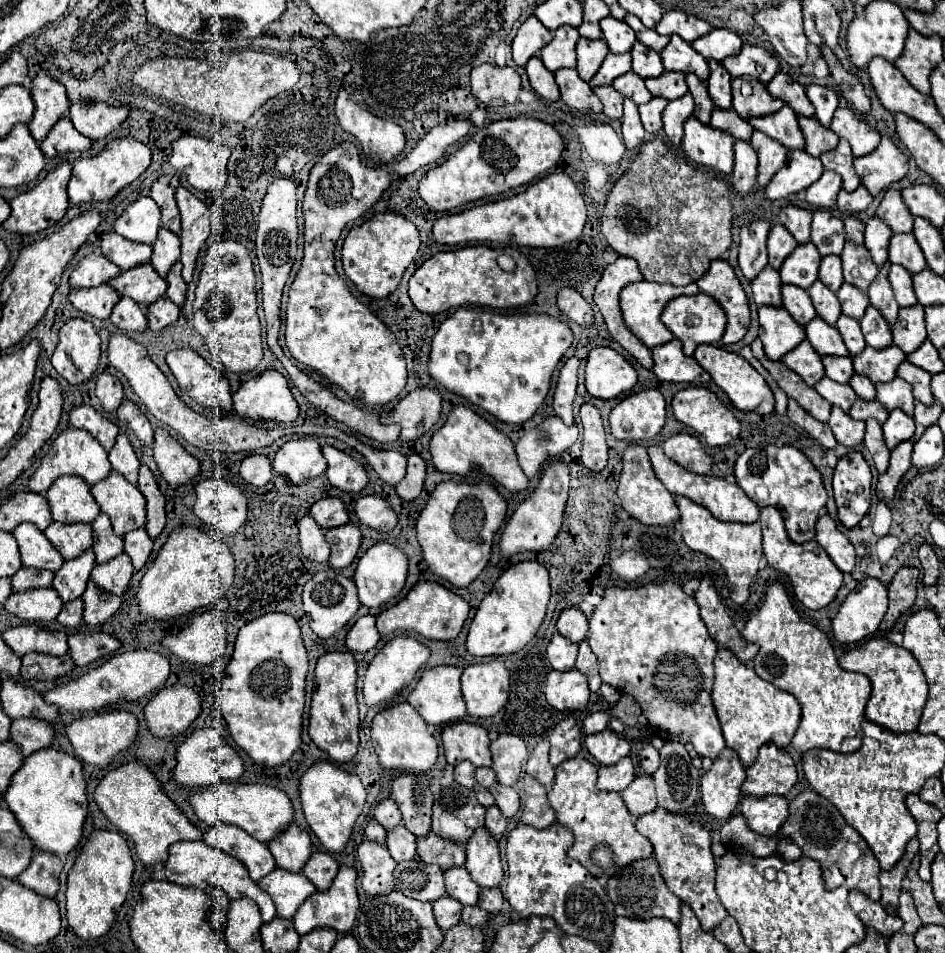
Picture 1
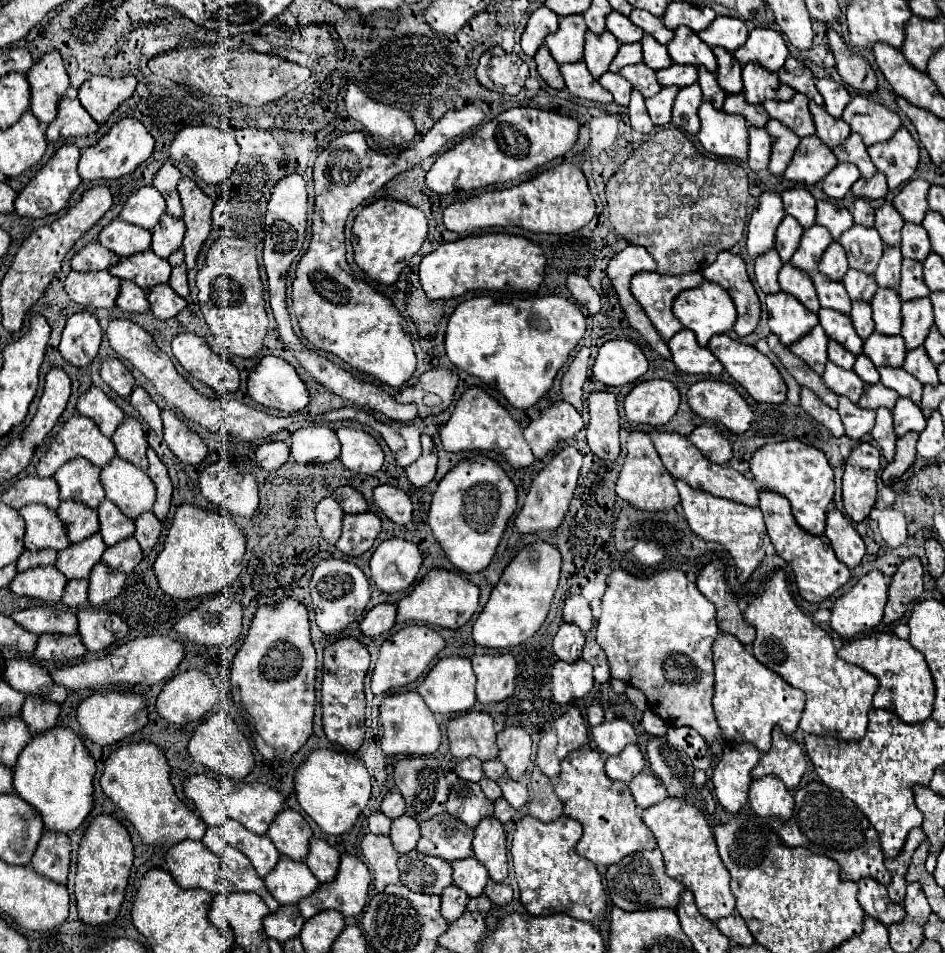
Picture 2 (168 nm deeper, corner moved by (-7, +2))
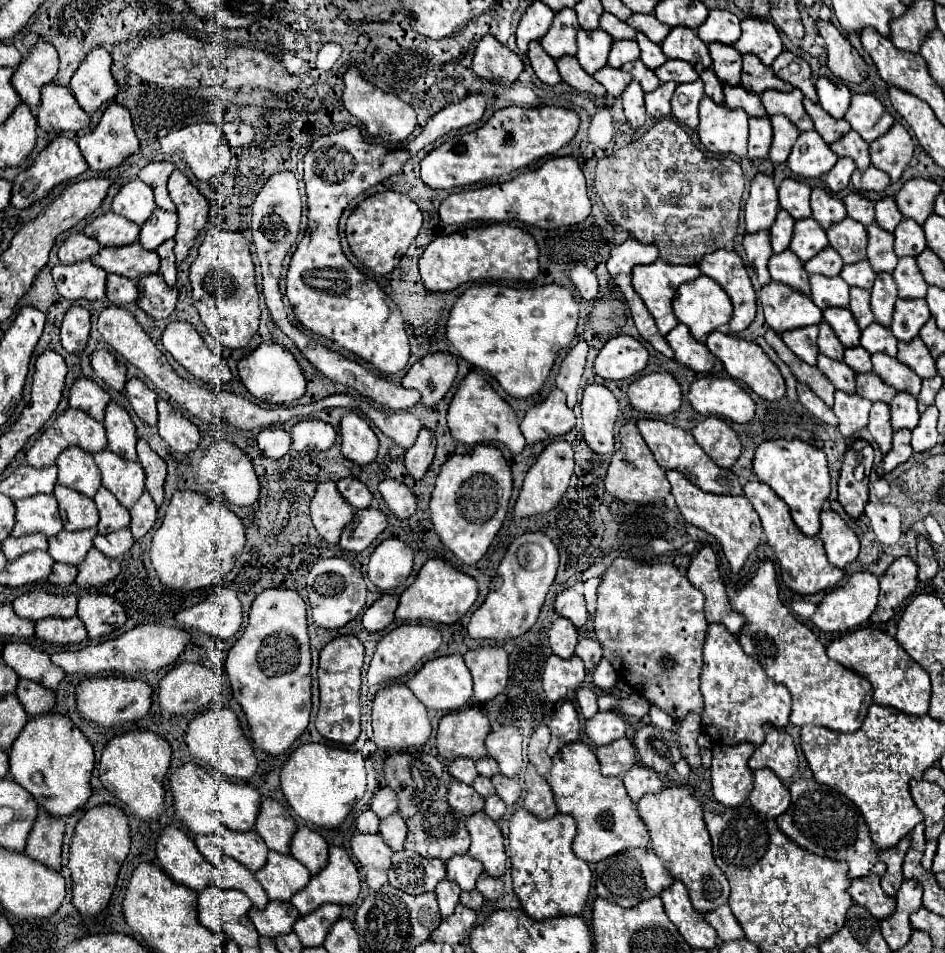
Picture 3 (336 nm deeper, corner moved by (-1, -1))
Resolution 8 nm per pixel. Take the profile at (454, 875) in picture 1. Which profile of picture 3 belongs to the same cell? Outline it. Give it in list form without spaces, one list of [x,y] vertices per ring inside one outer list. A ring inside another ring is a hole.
[[[456,855],[446,861],[448,867],[448,879],[458,883],[462,891],[470,891],[476,885],[476,879],[484,871],[482,863],[472,859],[470,855]]]

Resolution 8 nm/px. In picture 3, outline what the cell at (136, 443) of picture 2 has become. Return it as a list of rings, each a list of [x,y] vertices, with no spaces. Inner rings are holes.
[[[110,401],[106,407],[104,427],[108,435],[108,447],[124,459],[138,461],[136,457],[136,427],[124,407]]]

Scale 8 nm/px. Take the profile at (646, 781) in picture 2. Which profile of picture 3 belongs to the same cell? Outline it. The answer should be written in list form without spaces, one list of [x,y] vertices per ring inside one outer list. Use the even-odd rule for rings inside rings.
[[[634,765],[624,775],[624,785],[626,785],[626,791],[632,797],[632,801],[638,803],[642,795],[658,793],[662,789],[662,779],[656,771],[650,771],[648,767],[642,767],[642,765]]]

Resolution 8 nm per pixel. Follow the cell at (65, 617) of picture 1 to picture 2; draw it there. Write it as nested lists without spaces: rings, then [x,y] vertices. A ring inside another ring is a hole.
[[[88,580],[68,582],[64,594],[66,594],[66,596],[62,598],[62,602],[64,602],[68,608],[86,606],[86,602],[88,602]]]

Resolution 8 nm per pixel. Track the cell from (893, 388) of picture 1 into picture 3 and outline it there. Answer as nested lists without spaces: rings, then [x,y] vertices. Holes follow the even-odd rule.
[[[874,353],[872,355],[872,365],[874,365],[874,371],[886,383],[890,383],[896,391],[910,391],[914,397],[920,393],[922,379],[910,367],[900,363],[896,357]]]

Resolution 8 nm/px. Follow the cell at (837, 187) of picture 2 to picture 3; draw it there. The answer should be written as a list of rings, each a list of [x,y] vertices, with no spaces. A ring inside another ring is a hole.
[[[846,157],[838,159],[838,163],[830,169],[830,173],[826,177],[826,183],[828,183],[830,191],[834,191],[834,193],[842,191],[850,183],[850,175],[852,175],[854,169],[856,169],[856,165],[854,165],[852,159],[846,159]]]

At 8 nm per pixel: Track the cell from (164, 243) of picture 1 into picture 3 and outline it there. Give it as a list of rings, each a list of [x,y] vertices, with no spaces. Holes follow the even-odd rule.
[[[156,209],[156,211],[150,215],[150,219],[142,225],[138,241],[140,241],[142,247],[146,247],[148,251],[156,251],[158,245],[162,245],[164,241],[168,241],[168,239],[172,239],[172,237],[176,235],[176,227],[178,227],[178,217],[176,217],[176,213]]]

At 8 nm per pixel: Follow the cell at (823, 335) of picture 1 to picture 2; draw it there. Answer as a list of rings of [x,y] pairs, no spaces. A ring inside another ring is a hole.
[[[820,308],[818,318],[820,318],[820,326],[824,328],[824,332],[830,340],[836,340],[846,350],[850,350],[854,356],[862,354],[862,340],[858,338],[858,334],[856,334],[856,330],[846,314]]]

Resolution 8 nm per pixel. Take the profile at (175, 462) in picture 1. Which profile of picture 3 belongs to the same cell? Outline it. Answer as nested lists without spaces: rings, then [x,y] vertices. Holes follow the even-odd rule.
[[[158,399],[158,431],[160,437],[178,453],[190,453],[200,441],[198,427],[166,399]]]

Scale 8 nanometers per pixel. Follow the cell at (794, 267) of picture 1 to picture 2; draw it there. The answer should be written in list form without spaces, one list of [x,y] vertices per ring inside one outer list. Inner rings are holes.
[[[814,224],[812,228],[804,230],[802,234],[802,240],[800,240],[800,246],[798,250],[794,252],[790,264],[806,274],[818,270],[818,264],[820,264],[820,258],[824,254],[824,250],[832,244],[832,236],[828,230],[824,230],[822,226]]]

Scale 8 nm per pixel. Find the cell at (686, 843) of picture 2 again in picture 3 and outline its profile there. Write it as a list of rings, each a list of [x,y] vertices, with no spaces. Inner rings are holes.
[[[666,787],[658,795],[644,795],[638,801],[638,813],[650,831],[654,853],[664,861],[670,875],[686,885],[694,909],[706,913],[728,903],[728,879],[714,863],[700,799],[686,787]]]

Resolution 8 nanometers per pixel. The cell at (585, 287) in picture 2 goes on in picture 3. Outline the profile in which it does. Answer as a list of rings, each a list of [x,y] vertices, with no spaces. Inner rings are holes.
[[[576,265],[570,271],[570,279],[576,285],[578,293],[582,295],[582,299],[586,299],[586,301],[596,299],[596,295],[598,295],[598,277],[596,277],[594,271],[590,271],[584,265]]]

